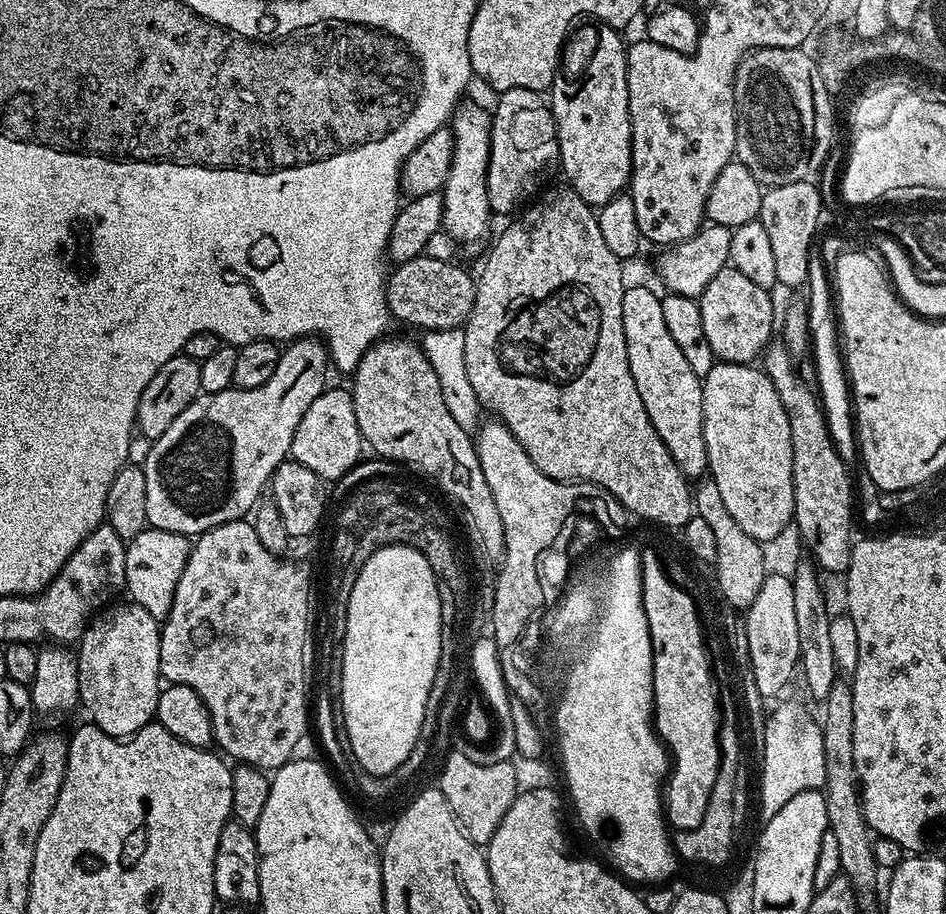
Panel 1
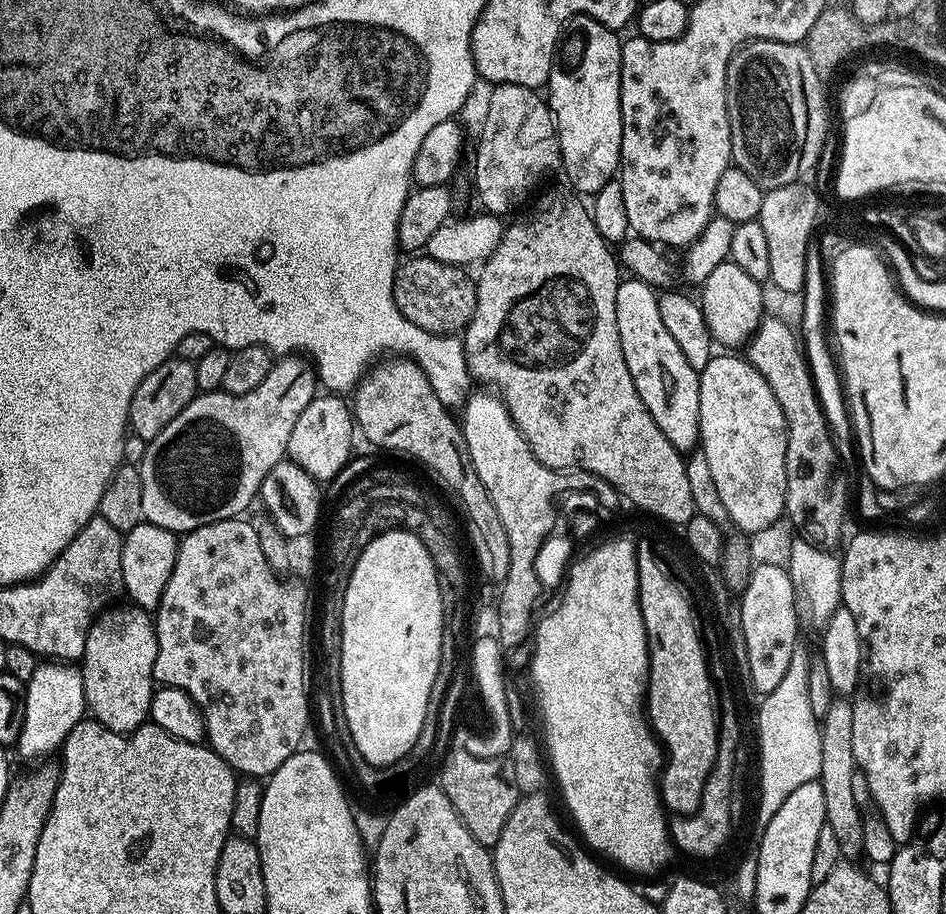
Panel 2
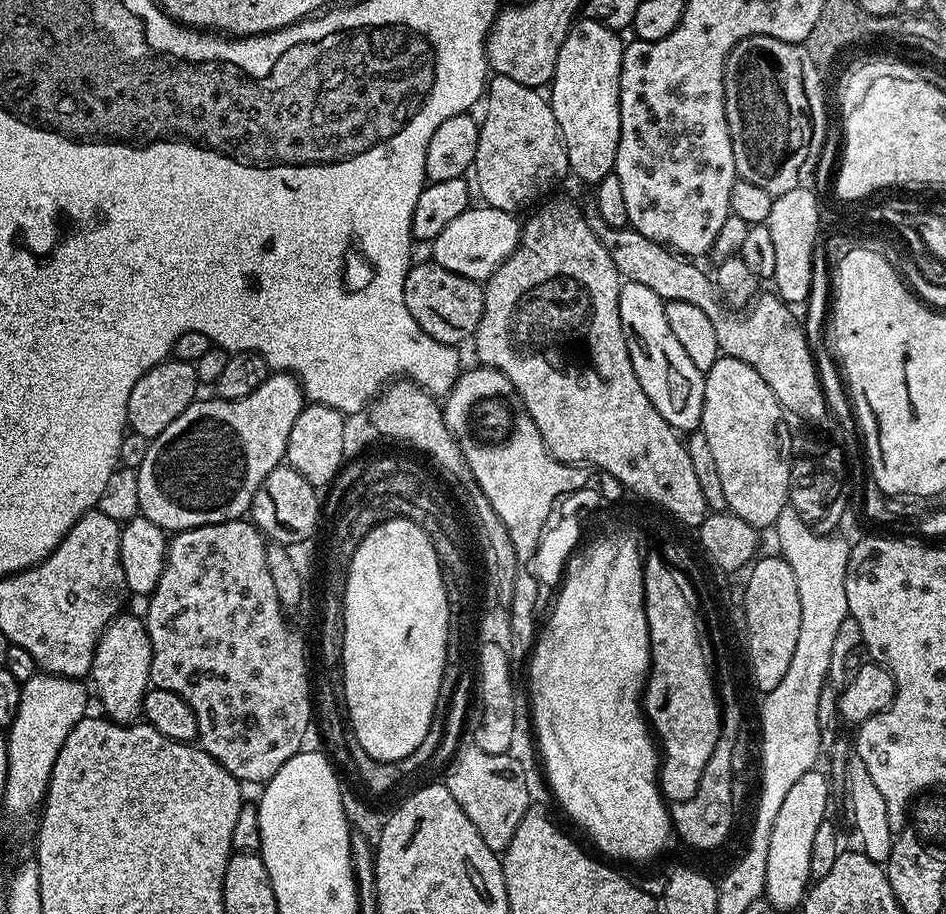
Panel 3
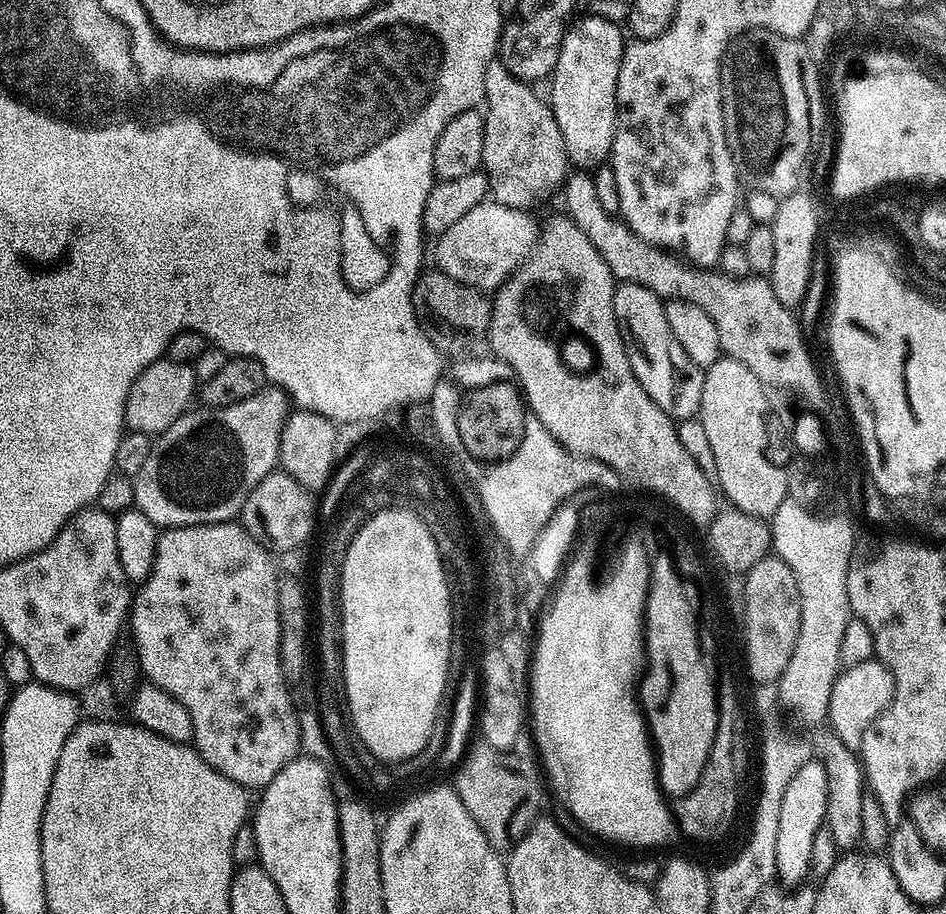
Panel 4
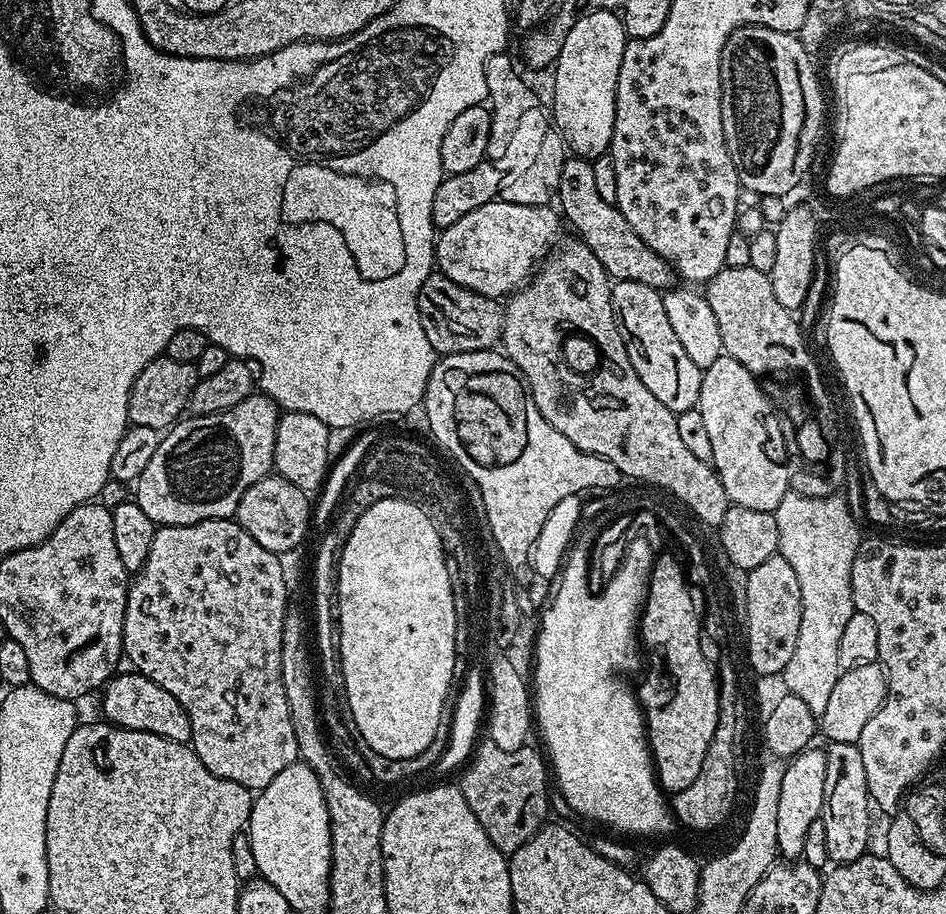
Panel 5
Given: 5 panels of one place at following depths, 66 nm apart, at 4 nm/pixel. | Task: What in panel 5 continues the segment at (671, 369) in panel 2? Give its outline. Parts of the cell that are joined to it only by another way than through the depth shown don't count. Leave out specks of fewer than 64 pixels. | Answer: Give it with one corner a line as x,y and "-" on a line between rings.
617,280
612,286
612,306
616,310
616,319
620,333
624,335
626,354
642,378
642,386
662,402
671,412
677,414
697,407
700,402
702,370
690,362
690,354
682,350
670,318
666,318
664,296
657,289
642,286
642,282

